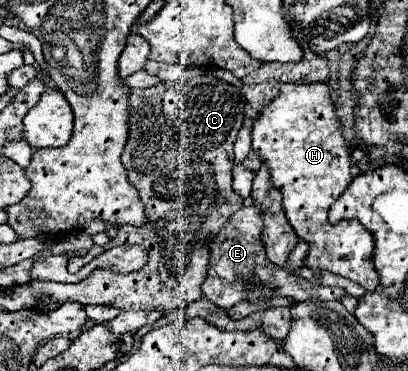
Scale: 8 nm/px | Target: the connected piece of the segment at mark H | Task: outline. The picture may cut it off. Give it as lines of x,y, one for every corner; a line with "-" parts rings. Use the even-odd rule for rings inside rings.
324,82
282,84
280,94
262,108
252,124
252,150
268,166
272,186
282,192
282,208
290,226
309,246
306,266
340,274
366,290
374,290
378,274
370,260
372,234
360,222
346,222
344,226
330,226
328,222
328,210
350,184
354,168
328,86

